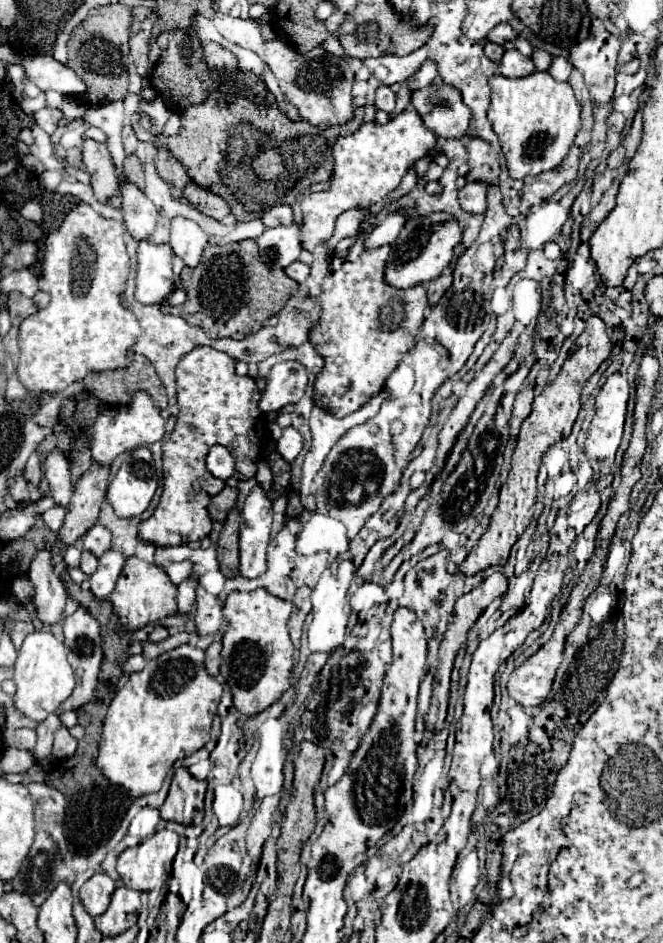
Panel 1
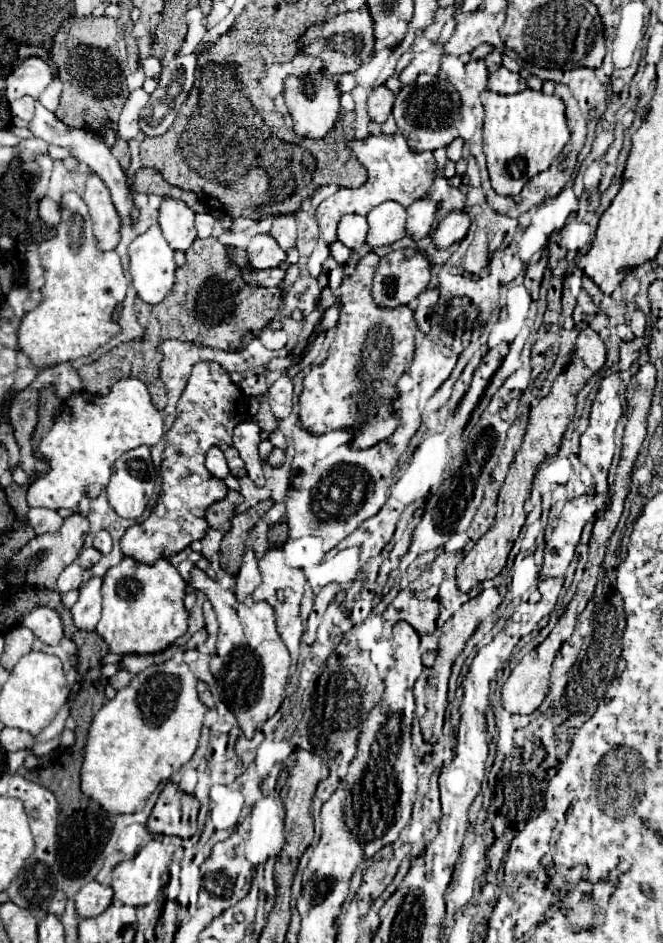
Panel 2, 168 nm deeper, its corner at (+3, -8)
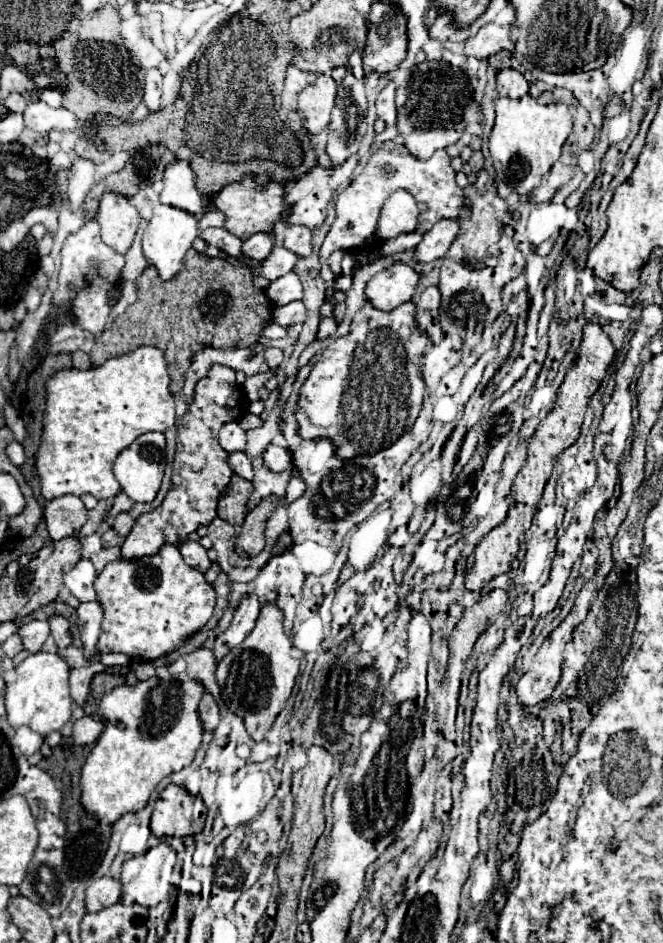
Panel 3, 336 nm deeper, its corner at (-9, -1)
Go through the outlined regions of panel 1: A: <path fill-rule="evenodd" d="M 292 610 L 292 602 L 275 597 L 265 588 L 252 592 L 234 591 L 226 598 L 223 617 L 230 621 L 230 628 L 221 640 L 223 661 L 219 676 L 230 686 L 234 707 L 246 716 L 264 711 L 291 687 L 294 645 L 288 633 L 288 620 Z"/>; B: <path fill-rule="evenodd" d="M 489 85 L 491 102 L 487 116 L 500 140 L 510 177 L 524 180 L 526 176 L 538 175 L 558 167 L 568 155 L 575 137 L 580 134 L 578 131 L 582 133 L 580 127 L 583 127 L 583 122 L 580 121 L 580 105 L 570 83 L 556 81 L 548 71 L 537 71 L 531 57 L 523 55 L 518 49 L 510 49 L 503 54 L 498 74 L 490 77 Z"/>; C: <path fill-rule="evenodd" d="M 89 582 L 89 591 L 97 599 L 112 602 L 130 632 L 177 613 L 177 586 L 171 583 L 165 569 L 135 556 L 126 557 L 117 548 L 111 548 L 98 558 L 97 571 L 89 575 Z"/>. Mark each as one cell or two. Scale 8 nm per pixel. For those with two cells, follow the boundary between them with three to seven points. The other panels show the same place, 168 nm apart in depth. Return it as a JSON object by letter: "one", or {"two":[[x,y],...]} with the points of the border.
{"A":"one","B":{"two":[[536,71],[516,77],[498,74]]},"C":{"two":[[128,557],[115,582],[115,586],[108,595],[109,599]]}}

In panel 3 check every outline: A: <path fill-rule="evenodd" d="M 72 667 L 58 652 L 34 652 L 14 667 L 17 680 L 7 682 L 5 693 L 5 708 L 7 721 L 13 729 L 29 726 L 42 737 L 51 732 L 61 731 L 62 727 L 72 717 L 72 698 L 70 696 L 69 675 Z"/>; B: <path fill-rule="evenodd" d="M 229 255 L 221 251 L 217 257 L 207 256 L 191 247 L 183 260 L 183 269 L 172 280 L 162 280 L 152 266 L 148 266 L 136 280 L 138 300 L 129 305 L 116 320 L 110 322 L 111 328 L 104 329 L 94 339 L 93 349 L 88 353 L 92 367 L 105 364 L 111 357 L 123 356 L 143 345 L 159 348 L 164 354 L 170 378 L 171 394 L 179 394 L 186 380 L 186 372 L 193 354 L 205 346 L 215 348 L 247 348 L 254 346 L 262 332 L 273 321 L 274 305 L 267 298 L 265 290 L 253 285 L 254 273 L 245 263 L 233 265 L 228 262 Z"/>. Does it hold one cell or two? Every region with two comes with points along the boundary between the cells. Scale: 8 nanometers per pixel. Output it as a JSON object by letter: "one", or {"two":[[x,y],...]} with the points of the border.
{"A":"one","B":"one"}

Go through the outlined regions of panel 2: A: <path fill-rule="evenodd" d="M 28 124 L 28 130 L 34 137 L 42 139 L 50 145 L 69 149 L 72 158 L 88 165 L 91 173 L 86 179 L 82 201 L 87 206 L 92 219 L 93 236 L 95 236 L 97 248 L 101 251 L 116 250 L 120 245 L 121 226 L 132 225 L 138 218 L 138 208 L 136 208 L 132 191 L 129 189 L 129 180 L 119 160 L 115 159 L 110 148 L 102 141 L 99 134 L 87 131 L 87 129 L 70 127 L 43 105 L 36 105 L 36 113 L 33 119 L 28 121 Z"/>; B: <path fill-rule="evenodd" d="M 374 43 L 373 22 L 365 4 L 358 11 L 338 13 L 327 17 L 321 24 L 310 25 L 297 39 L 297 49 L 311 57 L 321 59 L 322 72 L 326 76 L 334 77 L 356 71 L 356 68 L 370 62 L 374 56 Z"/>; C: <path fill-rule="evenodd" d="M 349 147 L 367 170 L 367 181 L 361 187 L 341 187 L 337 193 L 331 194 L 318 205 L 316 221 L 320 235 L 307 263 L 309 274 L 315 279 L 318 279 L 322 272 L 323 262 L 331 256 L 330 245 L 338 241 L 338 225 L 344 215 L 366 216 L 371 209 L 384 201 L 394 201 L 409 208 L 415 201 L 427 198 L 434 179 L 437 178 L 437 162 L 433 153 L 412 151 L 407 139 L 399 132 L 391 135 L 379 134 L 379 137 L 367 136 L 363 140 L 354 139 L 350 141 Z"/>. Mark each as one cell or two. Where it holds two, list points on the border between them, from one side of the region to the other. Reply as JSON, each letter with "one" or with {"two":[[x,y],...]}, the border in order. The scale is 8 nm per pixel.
{"A":{"two":[[91,173],[94,172],[104,182],[123,224]]},"B":"one","C":"one"}

